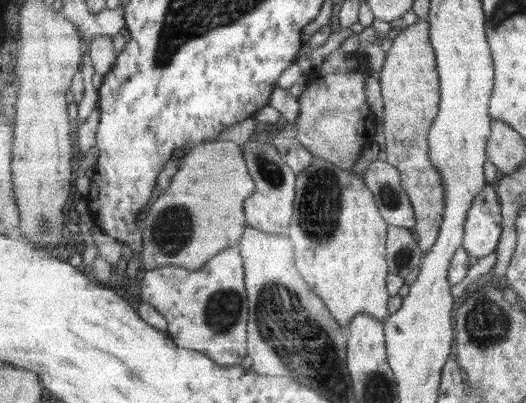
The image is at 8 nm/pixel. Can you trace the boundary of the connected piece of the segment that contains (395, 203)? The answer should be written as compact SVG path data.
M377 160L368 166L364 179L375 193L379 208L389 225L415 230L418 216L410 193L402 184L401 170L388 160Z

